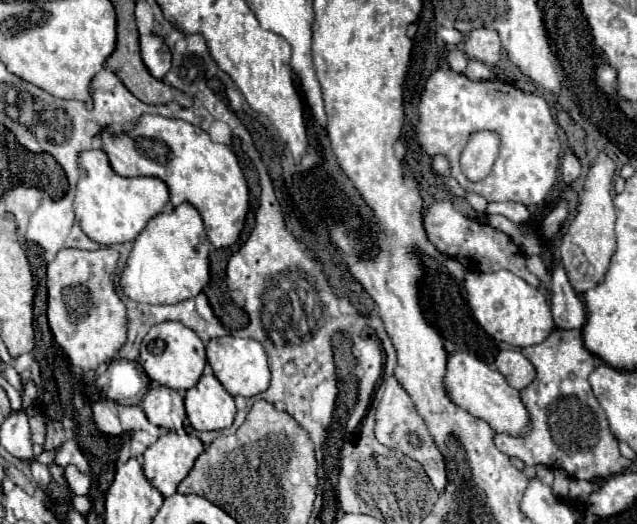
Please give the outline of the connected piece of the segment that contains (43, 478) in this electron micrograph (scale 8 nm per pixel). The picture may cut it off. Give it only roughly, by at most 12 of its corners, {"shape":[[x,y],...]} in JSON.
{"shape":[[31,463],[33,479],[41,485],[49,485],[49,465]]}

